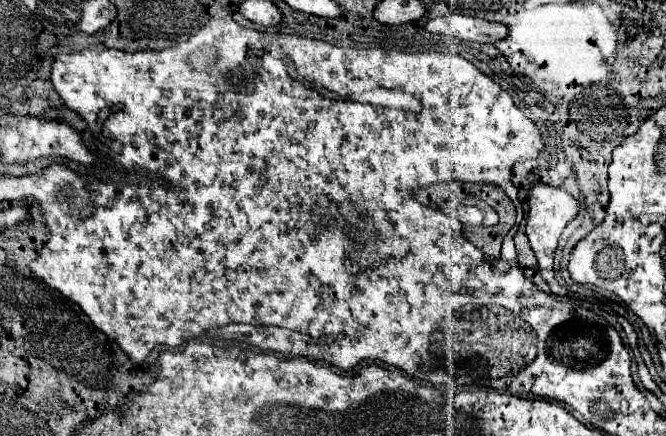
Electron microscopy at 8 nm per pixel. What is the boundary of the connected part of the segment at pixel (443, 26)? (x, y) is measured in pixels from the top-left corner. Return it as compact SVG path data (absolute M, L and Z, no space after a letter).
M456 13L430 19L426 23L426 31L442 33L466 41L478 41L478 43L496 43L508 35L508 27L504 27L502 23L456 15Z

